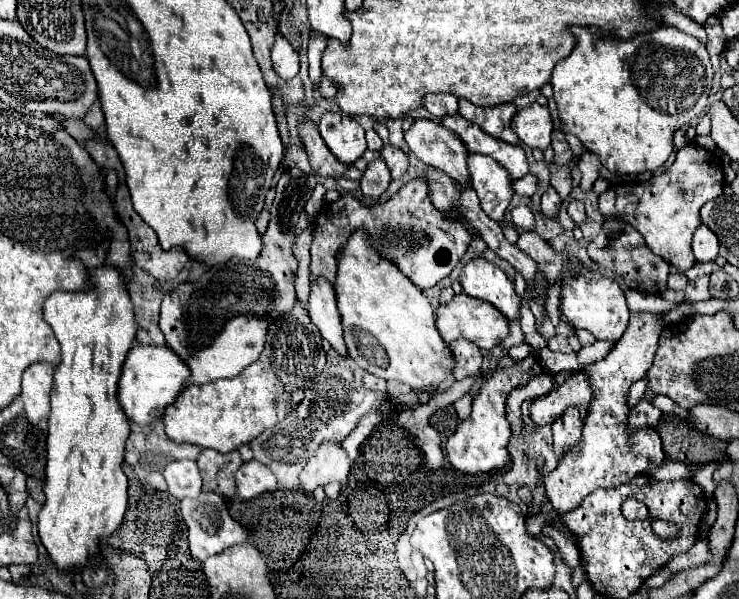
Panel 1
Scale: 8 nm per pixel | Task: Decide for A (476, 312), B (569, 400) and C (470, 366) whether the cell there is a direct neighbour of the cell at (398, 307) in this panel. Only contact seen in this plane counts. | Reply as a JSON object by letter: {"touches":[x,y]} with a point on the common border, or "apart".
{"A":{"touches":[438,331]},"B":"apart","C":{"touches":[452,359]}}

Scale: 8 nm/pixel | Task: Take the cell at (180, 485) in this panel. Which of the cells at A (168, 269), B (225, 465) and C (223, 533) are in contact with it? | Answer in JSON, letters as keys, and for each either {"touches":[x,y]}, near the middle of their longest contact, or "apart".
{"A":"apart","B":{"touches":[200,476]},"C":{"touches":[190,497]}}

